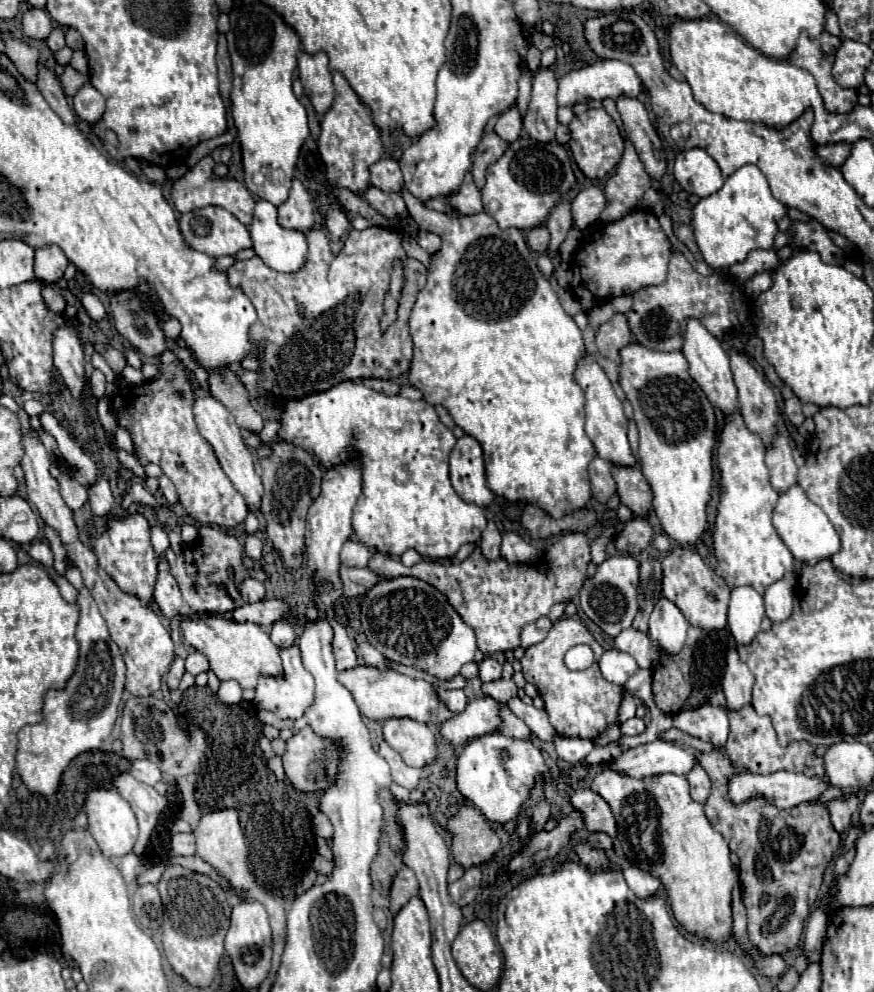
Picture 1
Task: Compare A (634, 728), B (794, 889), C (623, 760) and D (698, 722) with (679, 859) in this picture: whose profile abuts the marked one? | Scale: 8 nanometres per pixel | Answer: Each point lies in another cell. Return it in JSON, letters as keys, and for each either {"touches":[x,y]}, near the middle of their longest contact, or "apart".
{"A":"apart","B":{"touches":[714,828]},"C":{"touches":[642,777]},"D":"apart"}

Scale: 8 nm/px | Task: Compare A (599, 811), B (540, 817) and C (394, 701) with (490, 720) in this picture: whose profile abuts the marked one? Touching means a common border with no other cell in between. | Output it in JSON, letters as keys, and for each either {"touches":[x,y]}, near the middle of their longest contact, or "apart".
{"A":"apart","B":"apart","C":{"touches":[446,720]}}

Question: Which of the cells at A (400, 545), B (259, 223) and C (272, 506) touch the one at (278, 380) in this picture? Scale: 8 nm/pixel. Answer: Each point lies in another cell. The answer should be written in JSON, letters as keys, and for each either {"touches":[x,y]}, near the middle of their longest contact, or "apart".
{"A":{"touches":[311,392]},"B":{"touches":[284,271]},"C":"apart"}

